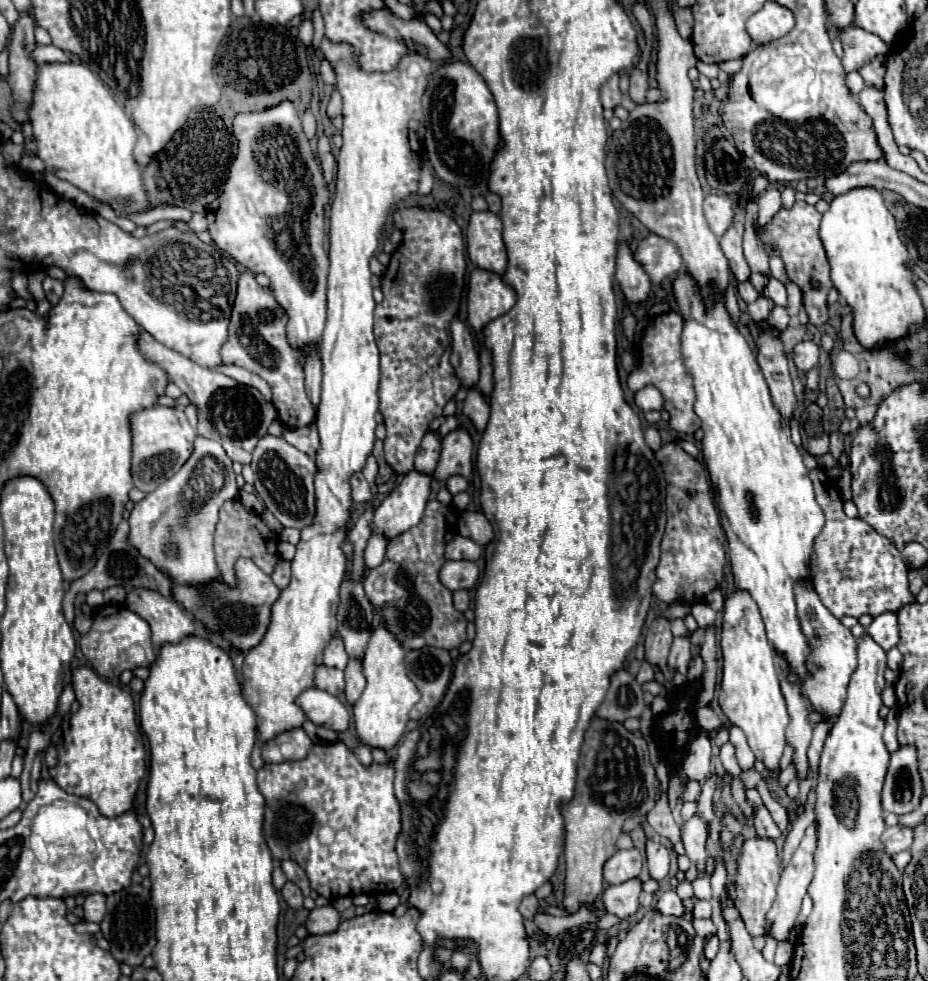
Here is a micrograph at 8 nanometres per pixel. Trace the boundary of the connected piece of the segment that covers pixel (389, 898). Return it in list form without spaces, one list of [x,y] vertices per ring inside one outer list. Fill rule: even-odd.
[[[388,892],[388,894],[382,894],[378,898],[378,908],[380,910],[394,910],[398,904],[400,904],[400,896],[396,892]]]

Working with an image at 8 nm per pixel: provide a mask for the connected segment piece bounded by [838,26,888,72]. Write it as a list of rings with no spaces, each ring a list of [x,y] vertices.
[[[842,28],[838,34],[842,46],[844,46],[844,68],[856,70],[860,68],[864,62],[868,62],[870,58],[878,56],[878,54],[886,54],[888,46],[874,34],[864,32],[862,28]]]

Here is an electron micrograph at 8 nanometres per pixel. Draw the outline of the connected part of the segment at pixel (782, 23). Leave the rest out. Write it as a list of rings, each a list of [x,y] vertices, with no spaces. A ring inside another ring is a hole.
[[[766,2],[764,8],[750,16],[746,22],[746,32],[756,44],[768,44],[772,40],[778,40],[792,28],[794,28],[792,12],[788,12],[788,8],[776,2]]]

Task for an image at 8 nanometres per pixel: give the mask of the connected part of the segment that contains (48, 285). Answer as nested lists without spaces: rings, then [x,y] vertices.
[[[46,276],[46,278],[44,278],[44,292],[46,292],[46,298],[50,300],[50,304],[56,304],[56,302],[60,300],[62,292],[64,292],[62,282],[56,280],[56,278]]]

